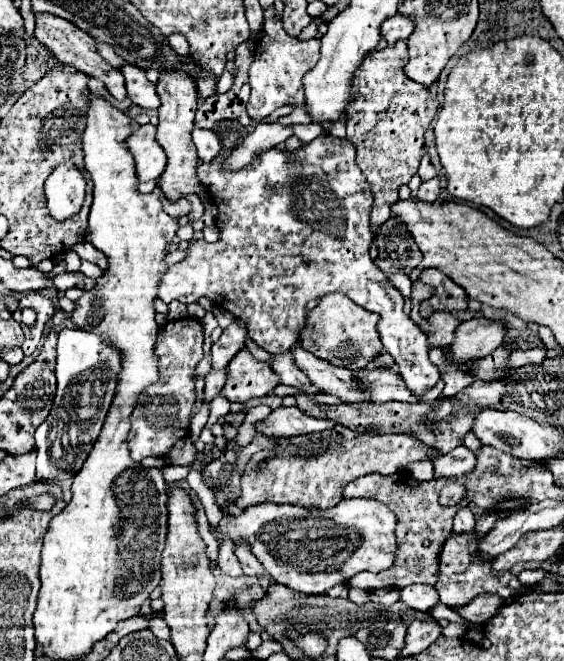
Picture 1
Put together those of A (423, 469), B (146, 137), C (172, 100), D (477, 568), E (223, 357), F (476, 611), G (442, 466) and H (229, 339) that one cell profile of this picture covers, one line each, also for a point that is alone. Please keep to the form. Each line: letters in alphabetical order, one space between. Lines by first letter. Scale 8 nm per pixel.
A
B
C
D
E H
F
G

